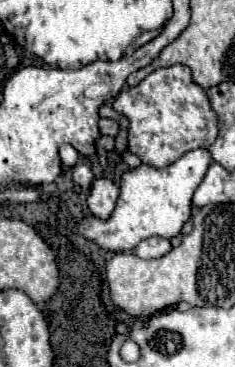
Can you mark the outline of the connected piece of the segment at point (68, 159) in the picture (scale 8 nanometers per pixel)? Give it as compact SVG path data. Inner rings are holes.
M63 144L63 146L59 148L59 158L61 158L61 164L63 164L63 166L73 168L73 166L77 164L79 154L77 154L77 150L75 150L71 144Z

